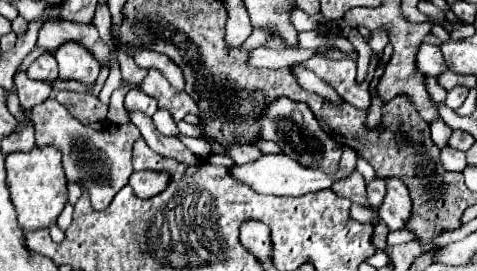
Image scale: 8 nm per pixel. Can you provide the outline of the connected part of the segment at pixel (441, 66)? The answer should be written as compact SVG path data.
M433 44L419 46L417 56L415 56L415 64L417 64L417 72L421 72L423 76L439 76L443 70L447 70L441 48L433 46Z

